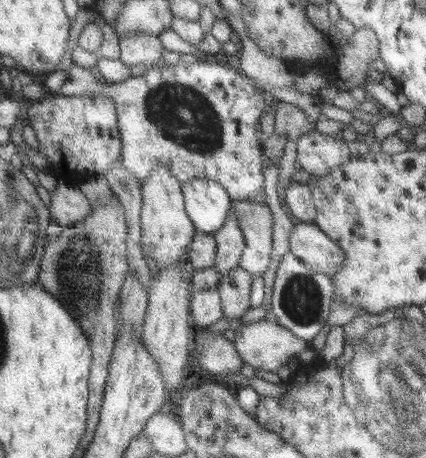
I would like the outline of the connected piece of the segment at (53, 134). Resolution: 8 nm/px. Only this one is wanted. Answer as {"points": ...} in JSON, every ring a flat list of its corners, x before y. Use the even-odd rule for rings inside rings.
{"points":[[57,93,26,105,29,125,39,141,39,153,51,164,51,175,57,181,81,181,97,177,122,155,122,133,118,128,117,106,105,94,62,96]]}

